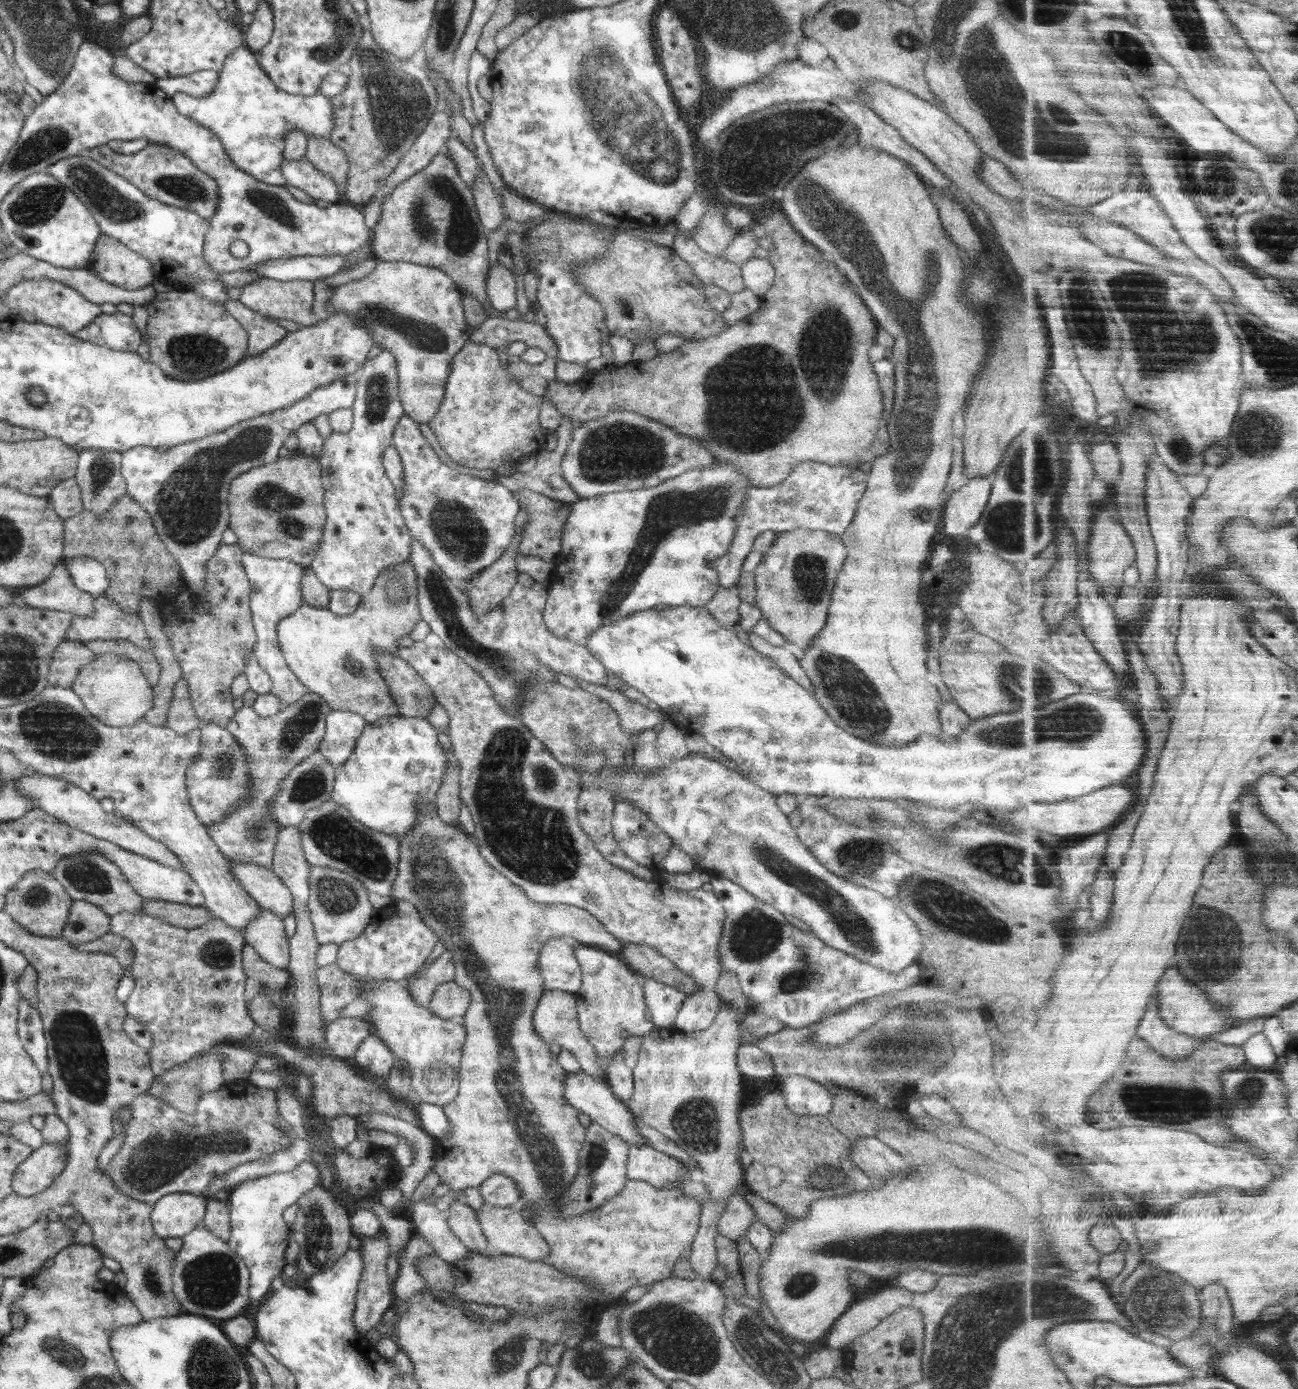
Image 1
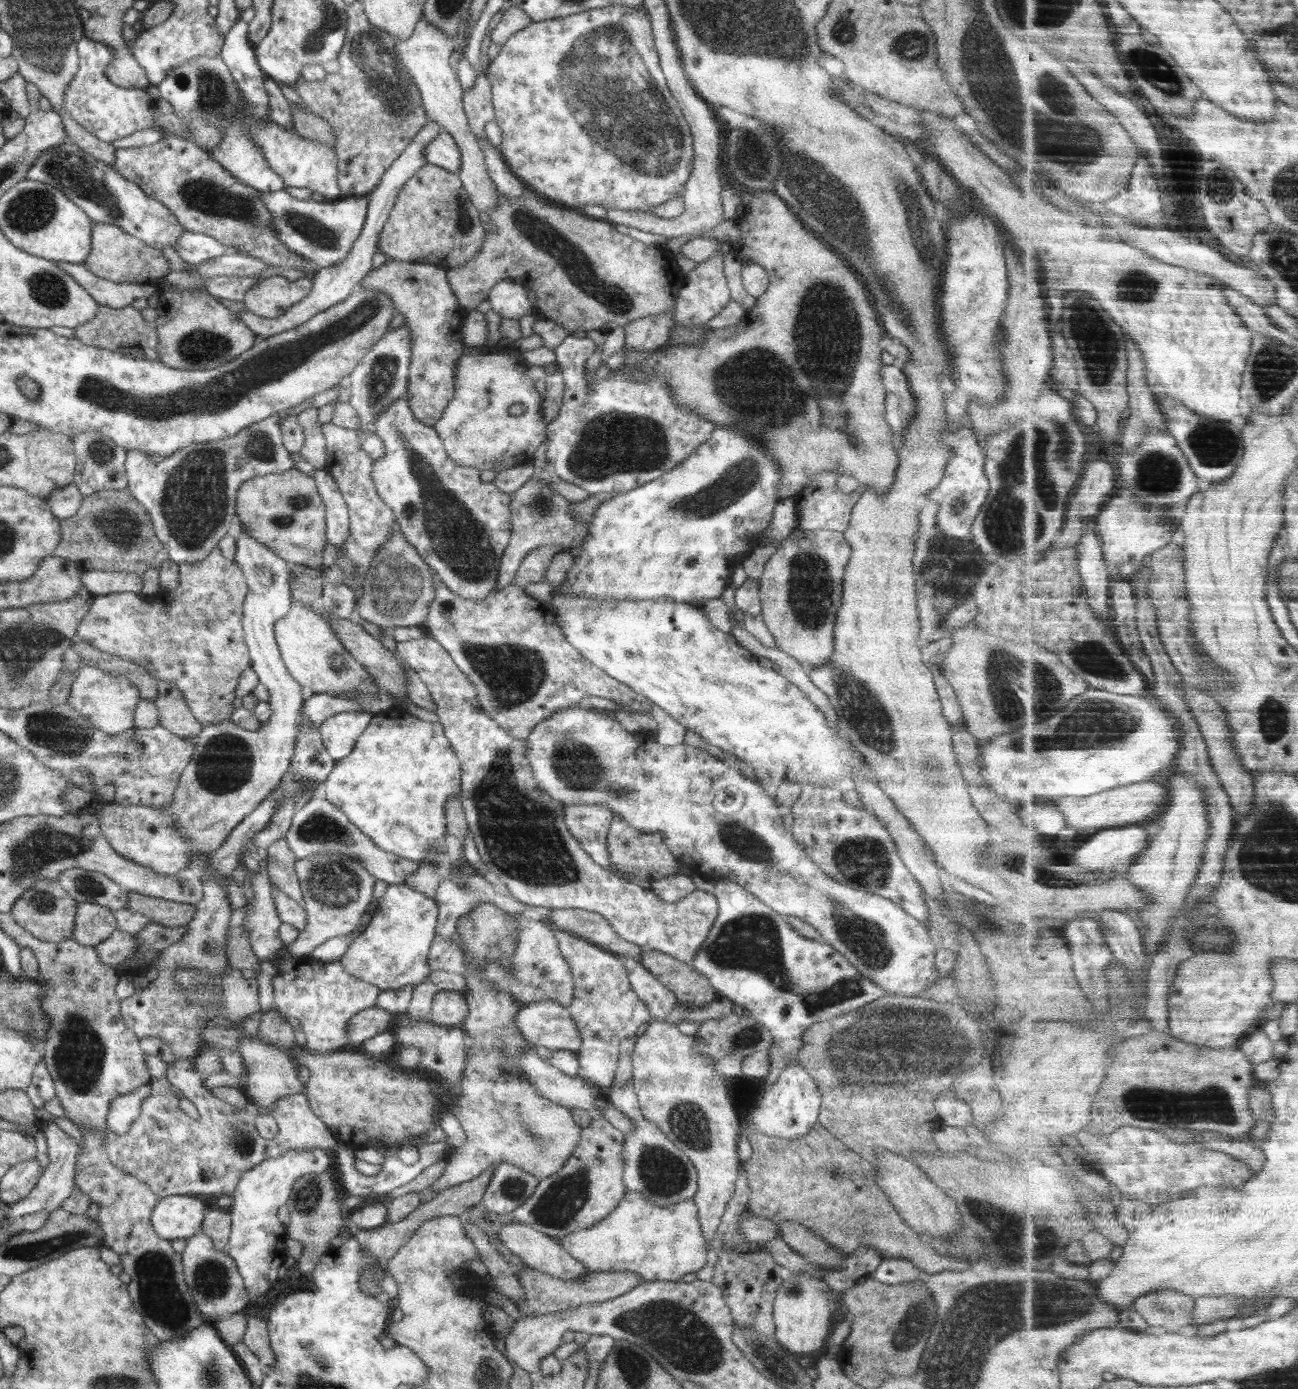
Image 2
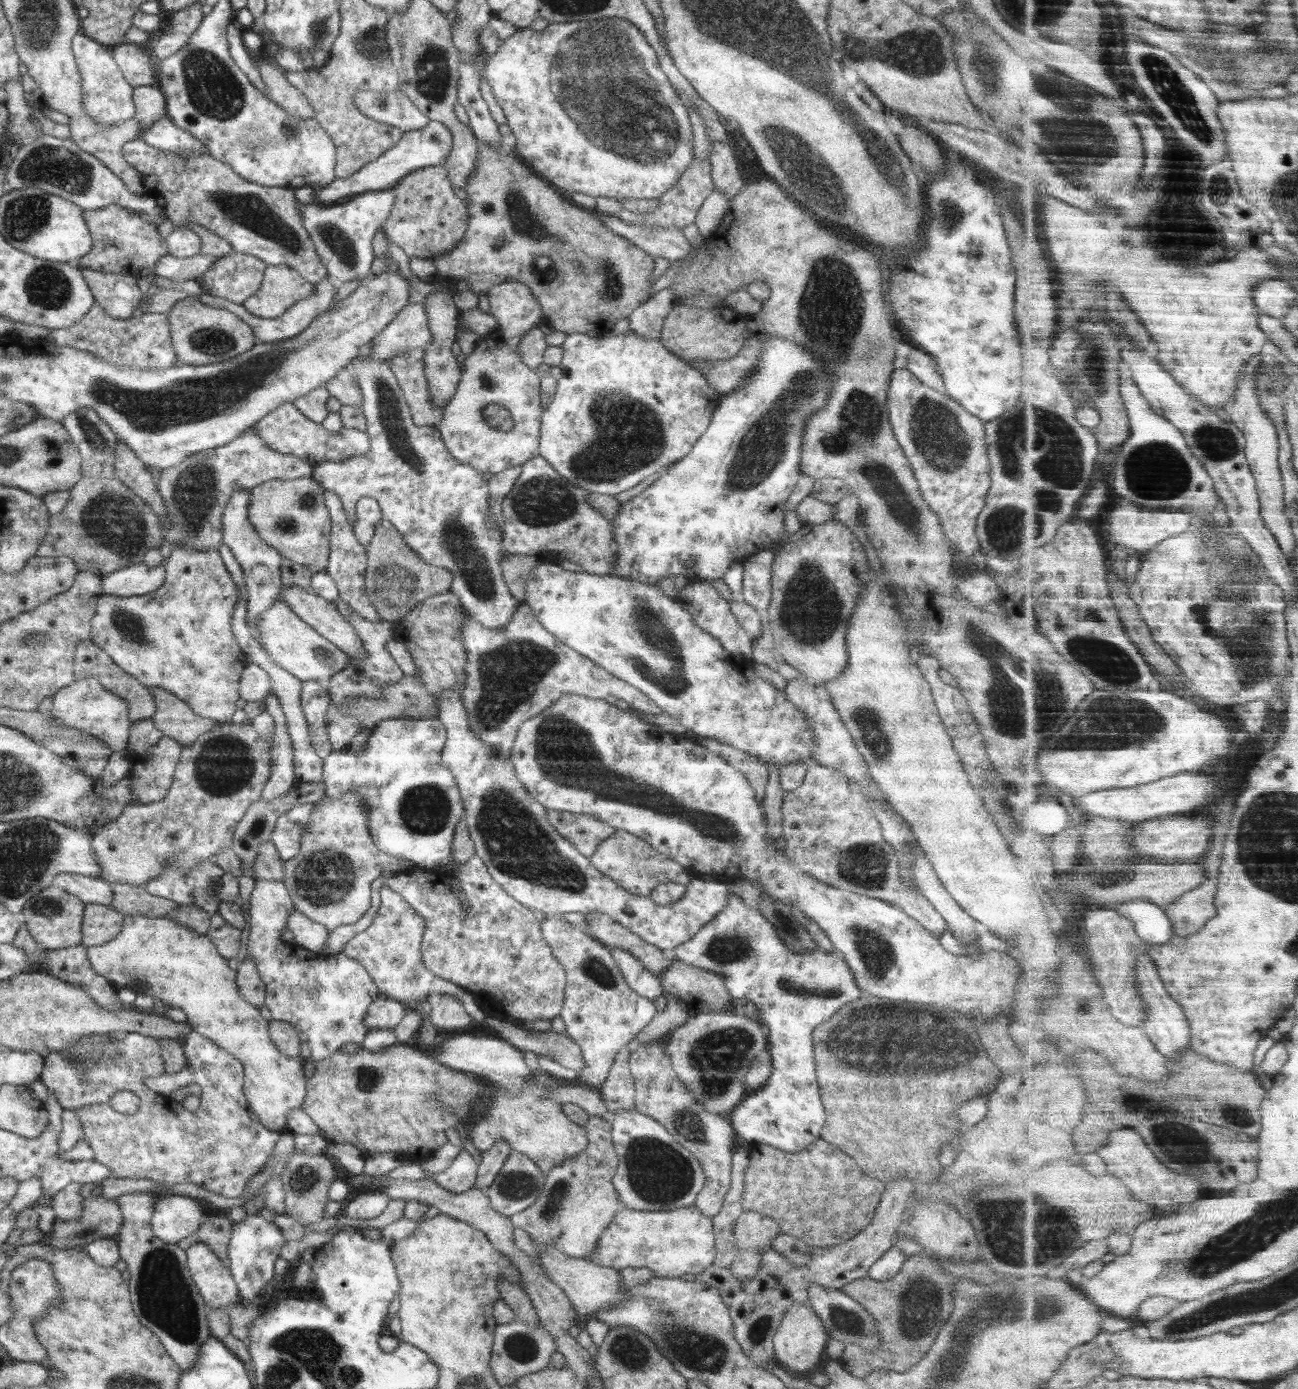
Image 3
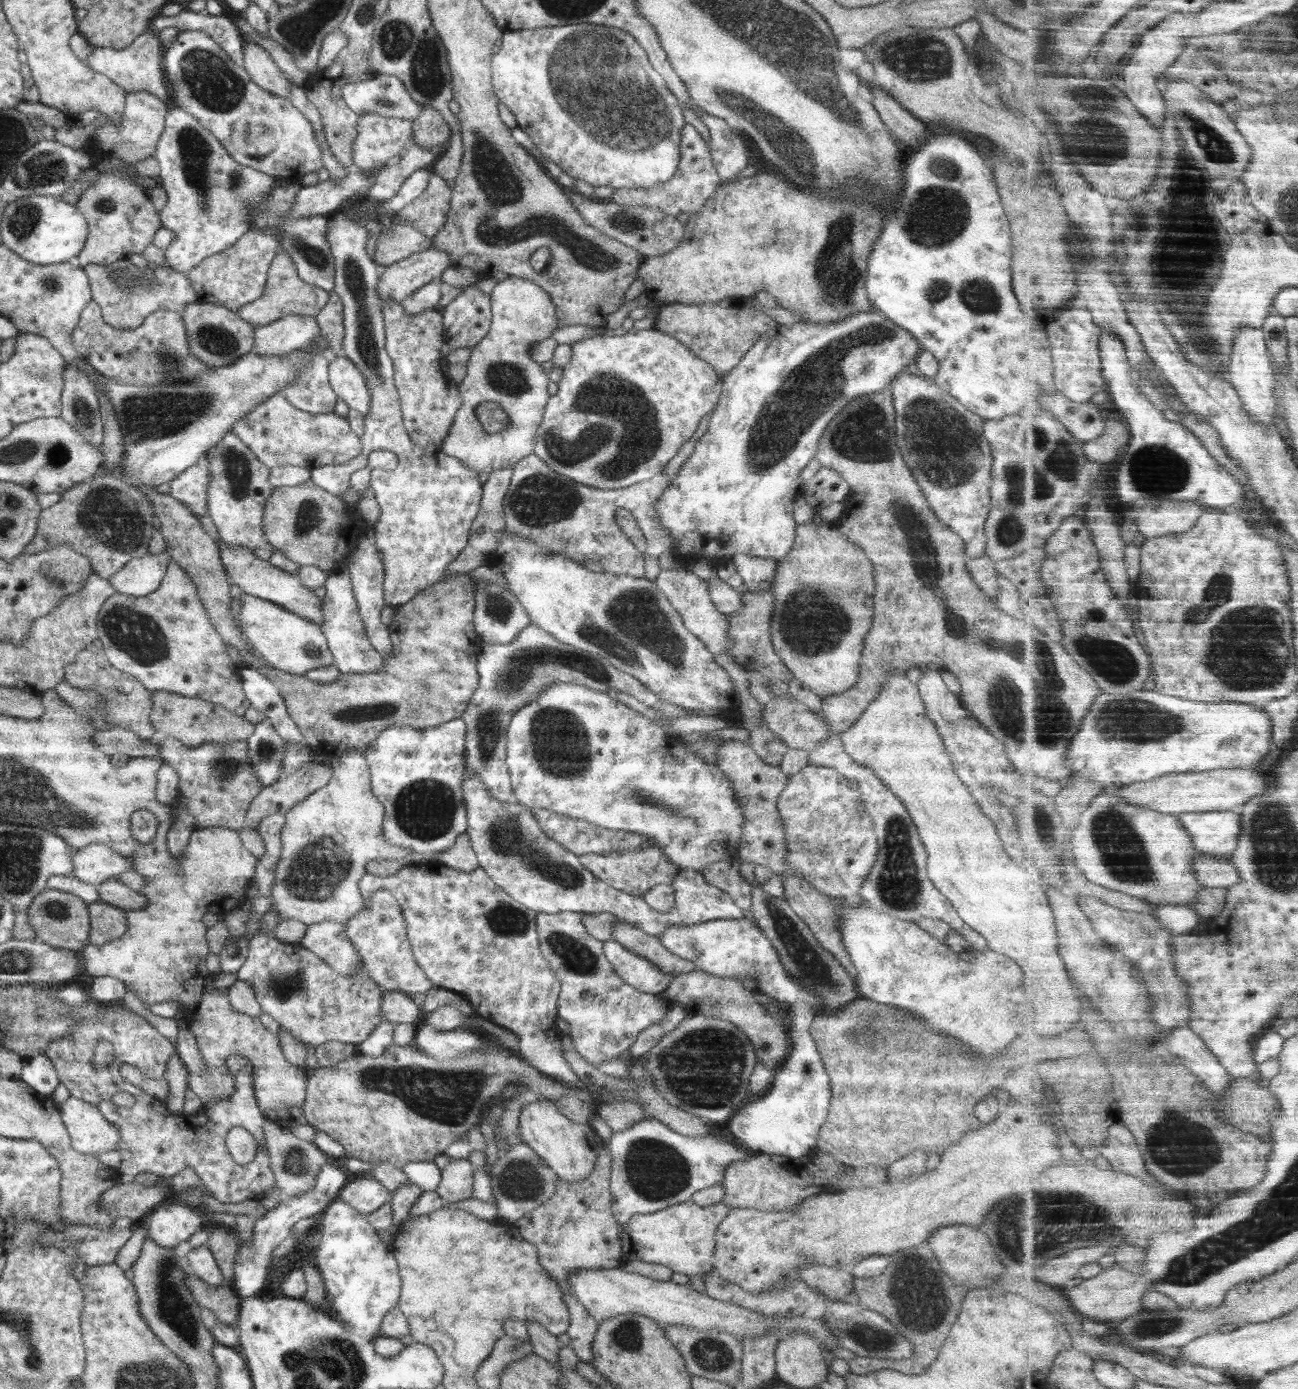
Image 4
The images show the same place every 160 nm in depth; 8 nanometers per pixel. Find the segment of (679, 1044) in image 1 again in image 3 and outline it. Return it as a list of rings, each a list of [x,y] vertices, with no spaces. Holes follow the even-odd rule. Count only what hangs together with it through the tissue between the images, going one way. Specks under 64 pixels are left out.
[[[668,1036],[648,1044],[640,1043],[629,1056],[629,1069],[635,1082],[635,1109],[657,1120],[684,1148],[699,1161],[706,1177],[706,1184],[694,1205],[710,1218],[716,1216],[725,1202],[731,1184],[734,1136],[736,1134],[728,1115],[714,1114],[695,1101],[694,1096],[671,1067],[667,1057]]]

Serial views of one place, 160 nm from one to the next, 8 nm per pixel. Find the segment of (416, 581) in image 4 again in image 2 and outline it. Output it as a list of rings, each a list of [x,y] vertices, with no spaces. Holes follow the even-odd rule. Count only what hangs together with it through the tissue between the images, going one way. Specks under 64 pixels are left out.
[[[284,190],[259,191],[259,195],[268,207],[270,215],[274,217],[274,229],[278,233],[278,239],[290,251],[307,258],[318,268],[330,268],[350,256],[350,250],[361,234],[368,212],[367,195],[322,202],[312,199],[298,200]],[[405,397],[397,398],[392,404],[387,406],[386,410],[380,413],[380,416],[373,422],[373,432],[383,440],[385,452],[379,460],[374,460],[371,470],[371,479],[374,482],[376,492],[381,496],[381,499],[386,503],[394,513],[395,522],[400,529],[400,532],[405,536],[405,539],[417,550],[417,553],[430,565],[430,568],[435,572],[436,576],[461,599],[474,599],[479,601],[485,599],[492,591],[497,590],[497,578],[500,566],[500,561],[510,542],[511,529],[511,510],[510,501],[512,495],[500,492],[491,482],[483,482],[479,475],[480,471],[477,468],[462,466],[456,464],[445,451],[444,445],[437,435],[436,429],[427,424],[422,424],[419,420],[413,417],[408,401]]]

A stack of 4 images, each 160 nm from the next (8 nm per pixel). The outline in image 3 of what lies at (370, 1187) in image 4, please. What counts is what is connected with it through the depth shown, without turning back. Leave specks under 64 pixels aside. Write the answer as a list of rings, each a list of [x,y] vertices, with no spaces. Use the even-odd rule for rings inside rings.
[[[377,1188],[352,1198],[342,1206],[340,1214],[348,1219],[372,1219],[386,1210],[390,1200],[382,1188]]]

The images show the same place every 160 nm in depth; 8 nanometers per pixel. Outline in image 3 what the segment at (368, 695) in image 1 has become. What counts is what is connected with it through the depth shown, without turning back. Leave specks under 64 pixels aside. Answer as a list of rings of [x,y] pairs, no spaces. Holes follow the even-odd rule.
[[[384,517],[376,523],[372,540],[365,549],[367,554],[365,585],[368,597],[378,609],[382,621],[391,624],[399,622],[425,598],[448,592],[451,588],[452,573],[447,568],[424,562]],[[282,599],[259,614],[257,631],[268,654],[302,683],[305,680],[325,683],[349,663],[350,657],[347,654],[306,624]]]

